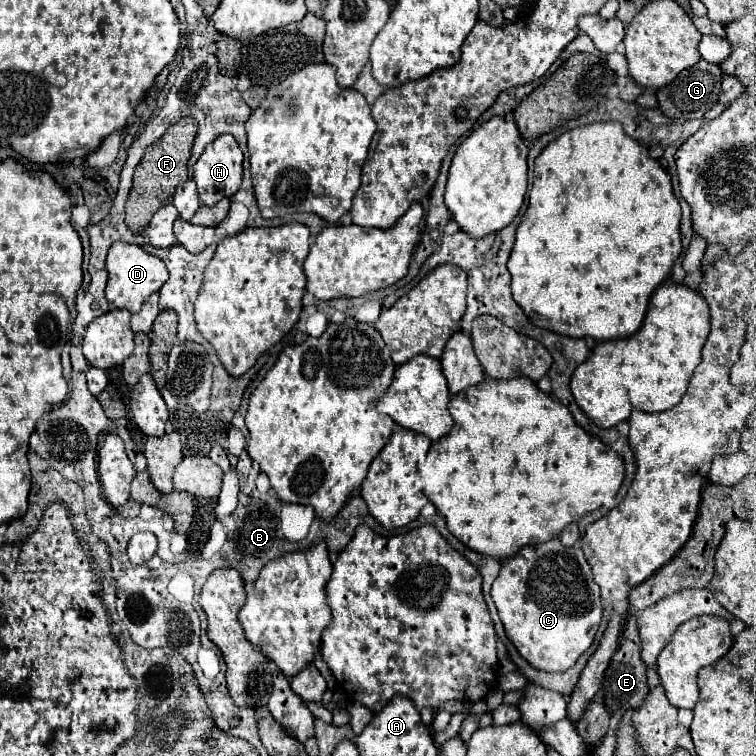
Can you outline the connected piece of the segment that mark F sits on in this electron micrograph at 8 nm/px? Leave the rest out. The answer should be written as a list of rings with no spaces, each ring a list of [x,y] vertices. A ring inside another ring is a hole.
[[[185,116],[175,126],[169,126],[167,134],[163,134],[163,138],[159,138],[157,142],[153,142],[145,150],[145,156],[141,158],[139,166],[135,168],[133,188],[131,188],[129,200],[125,204],[125,210],[127,210],[125,222],[127,222],[131,232],[141,234],[147,228],[147,224],[151,222],[151,216],[163,204],[171,204],[175,188],[189,178],[187,176],[187,162],[189,162],[189,156],[191,156],[191,146],[193,146],[195,134],[197,134],[195,118]]]

